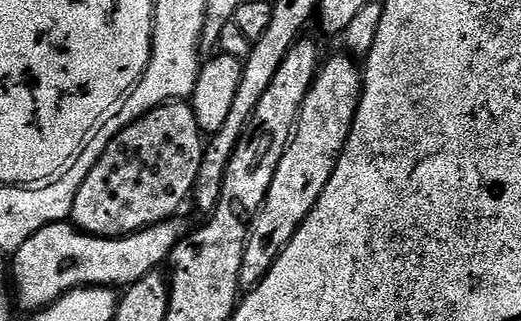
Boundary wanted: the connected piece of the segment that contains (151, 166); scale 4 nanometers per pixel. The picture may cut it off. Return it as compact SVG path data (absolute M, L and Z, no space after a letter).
M188 101L164 102L159 108L146 110L142 118L134 120L116 135L110 137L105 151L87 172L87 180L75 196L71 215L72 225L83 234L94 234L96 238L119 238L126 234L140 234L148 226L165 222L184 202L190 201L193 187L197 185L199 168L207 142L203 131L195 120L195 112Z

